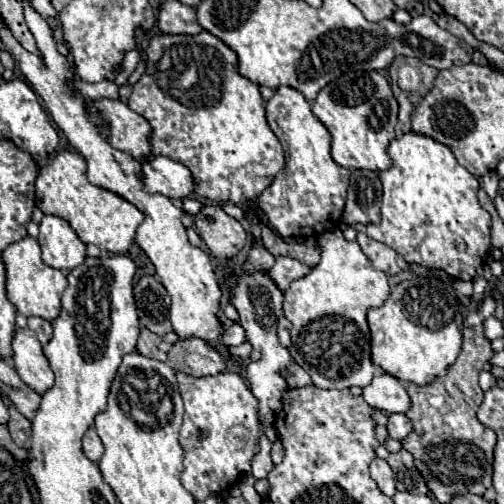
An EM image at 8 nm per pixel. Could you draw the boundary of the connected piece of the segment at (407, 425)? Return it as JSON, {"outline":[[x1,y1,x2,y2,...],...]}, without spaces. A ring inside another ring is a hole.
{"outline":[[392,413,392,415,388,415,386,429,388,429,388,435,392,439,402,441,412,431,412,423,410,423,410,419,404,413]]}

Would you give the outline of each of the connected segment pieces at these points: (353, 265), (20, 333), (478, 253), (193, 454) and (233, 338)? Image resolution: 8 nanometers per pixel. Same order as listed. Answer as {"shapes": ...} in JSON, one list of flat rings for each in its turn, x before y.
{"shapes":[[[338,227,324,231,318,237,322,247,320,263,302,279,294,281,288,291,284,291,284,315,292,323,290,335,290,355,292,359,312,377,312,383,320,389,348,389,352,385,366,387,374,377,374,365,370,361,370,331,366,323,366,311,370,307,380,307,390,295,388,275,378,271,368,263,356,241,346,241]],[[26,325,18,327,12,337,12,359,20,379,36,393,44,393,54,383,54,373,42,353,42,345,34,331]],[[414,131,390,141,388,155,392,159,392,167,380,173,380,181,384,185,382,221,368,223,366,235,392,247,408,263,436,267,446,271,454,279,472,281,476,275,476,267,484,263,490,249,490,215,478,203,478,179,462,165,458,165,456,157,446,145,436,143,434,139,418,135]],[[232,371,200,379,184,373,176,373,176,377,186,409,184,423,180,427,180,445,184,449,184,471,180,479,196,501,204,501,208,495,230,491,238,483,240,475,250,473,250,461,260,451,258,403,244,379]],[[234,323,234,325,230,325,228,329,224,329,220,341,222,341,222,345,226,345,226,347,240,345,240,343,246,341,246,337,244,337,244,329,242,329,238,323]]]}

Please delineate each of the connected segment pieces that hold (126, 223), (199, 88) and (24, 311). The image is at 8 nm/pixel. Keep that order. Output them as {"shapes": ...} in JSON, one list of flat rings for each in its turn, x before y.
{"shapes":[[[60,151,52,157,52,161,40,169,36,177,36,205,44,215,56,215,70,223,80,241,94,243,100,249,112,253,126,253,134,243,136,227,142,223,144,215,124,201,122,197,94,187,86,179,86,161,82,155,72,151]],[[200,31,198,35,156,35,156,37,152,37,152,41,150,41,150,45,146,49,146,71,140,77,140,81,132,87,132,95,128,99,128,107,132,111,140,113,150,123,152,133,150,133,148,141,150,141,152,153,154,155,170,157,170,159,186,165,192,171,192,177,194,177,194,183,196,183,196,189,194,189,196,195,200,195,204,199,210,199,210,201,216,201,216,203,236,203,236,205,242,203,242,201,258,199,260,193,272,183,274,175,284,167,284,151,282,151,282,145,280,145,278,137,272,133,272,129,266,123,266,117,264,117,264,99,260,97,258,85,238,73,236,53,228,45,224,45,218,37,214,37,212,33,208,33,208,31]],[[24,237,18,243,12,243,2,253,6,263,6,293,8,299,16,305,18,313,24,317,42,317,46,321,56,319,60,315,60,295,68,287,68,279,62,271,52,269,40,259,40,245,32,237]]]}

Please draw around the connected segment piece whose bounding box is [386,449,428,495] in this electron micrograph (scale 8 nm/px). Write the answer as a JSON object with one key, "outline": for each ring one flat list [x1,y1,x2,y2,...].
{"outline":[[400,449,398,453,390,453,386,461,394,471,398,491,408,491,408,493,418,493,418,495,428,493,428,487,424,485,424,479,420,471,414,467,414,459,406,449]]}

